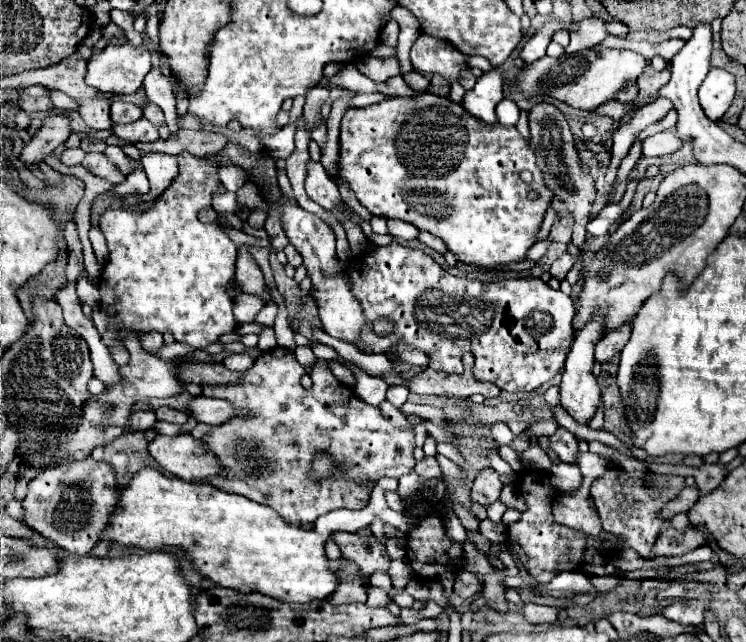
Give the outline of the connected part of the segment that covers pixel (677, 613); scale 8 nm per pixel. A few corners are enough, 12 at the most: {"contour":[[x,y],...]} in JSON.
{"contour":[[708,594],[700,600],[678,600],[660,614],[684,626],[704,622]]}

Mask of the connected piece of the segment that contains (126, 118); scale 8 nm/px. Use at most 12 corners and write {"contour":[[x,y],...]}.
{"contour":[[114,100],[110,118],[114,124],[128,124],[142,118],[140,106]]}

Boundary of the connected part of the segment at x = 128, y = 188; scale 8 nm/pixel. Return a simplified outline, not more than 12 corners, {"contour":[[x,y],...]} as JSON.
{"contour":[[134,170],[126,182],[103,194],[148,194],[144,170]]}

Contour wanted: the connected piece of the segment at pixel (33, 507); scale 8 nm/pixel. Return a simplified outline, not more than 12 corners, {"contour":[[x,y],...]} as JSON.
{"contour":[[88,456],[42,470],[22,522],[62,550],[96,546],[114,470]]}

